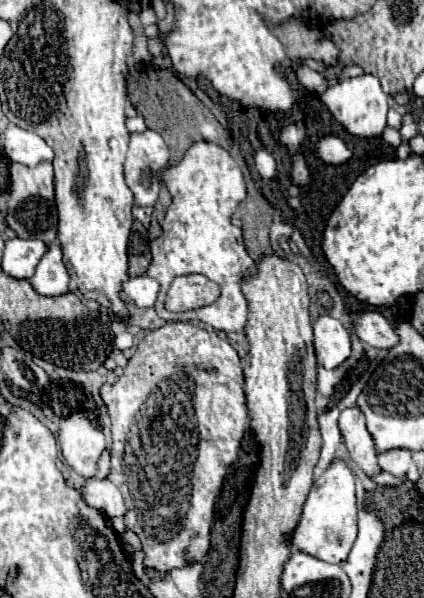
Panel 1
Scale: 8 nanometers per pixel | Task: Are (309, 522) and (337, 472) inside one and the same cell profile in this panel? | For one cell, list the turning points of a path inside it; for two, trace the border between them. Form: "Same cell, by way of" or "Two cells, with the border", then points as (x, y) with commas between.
Same cell, by way of (341, 492)

